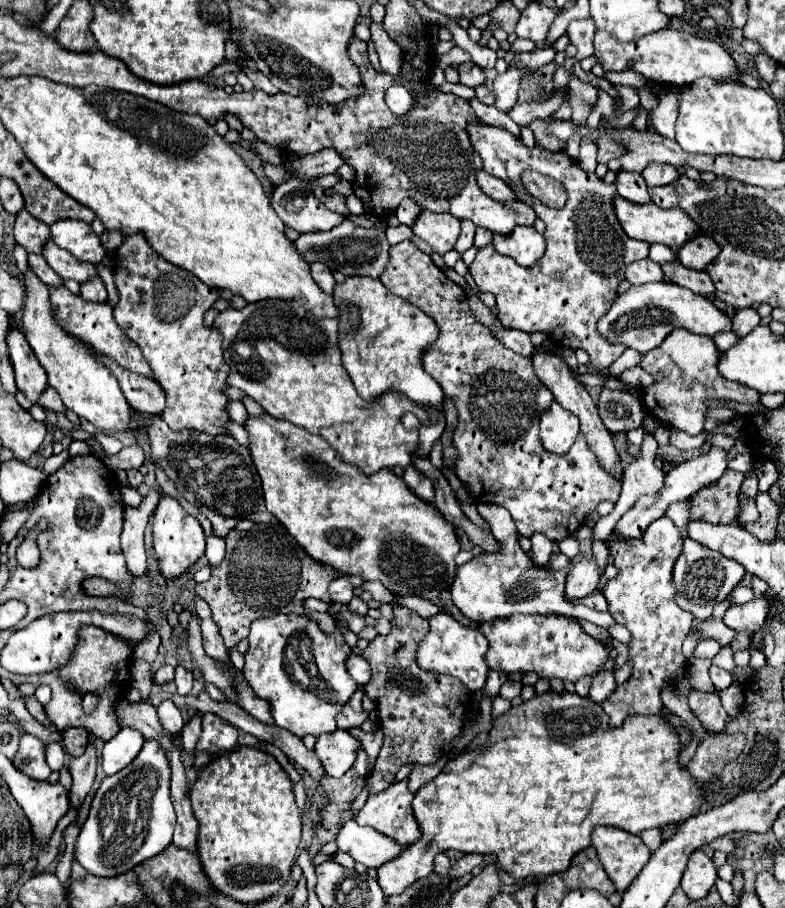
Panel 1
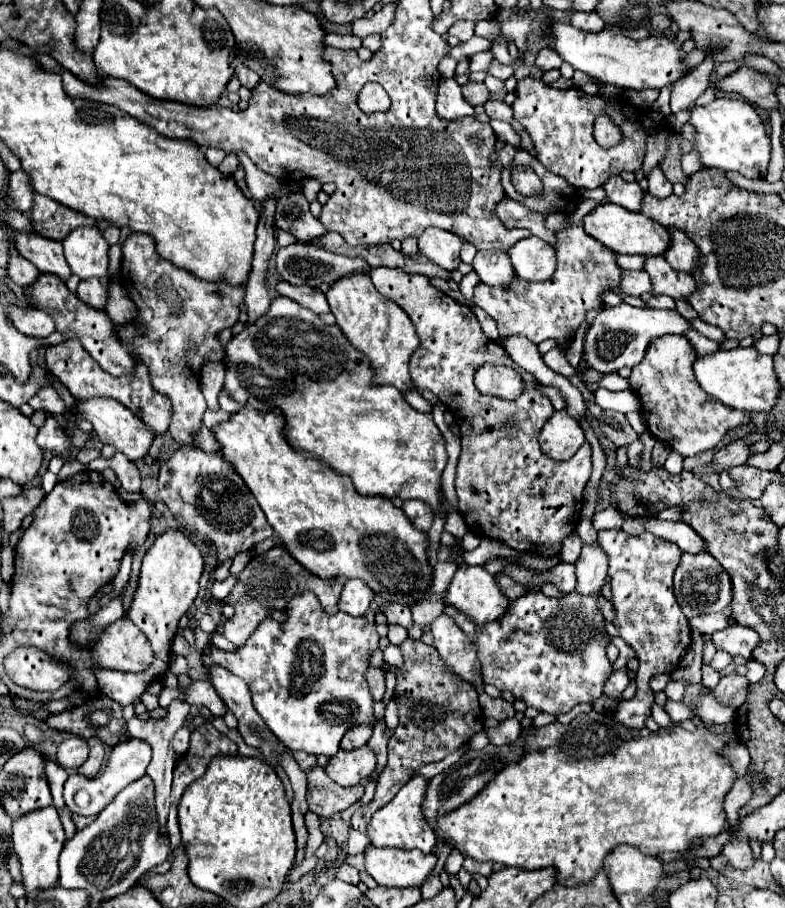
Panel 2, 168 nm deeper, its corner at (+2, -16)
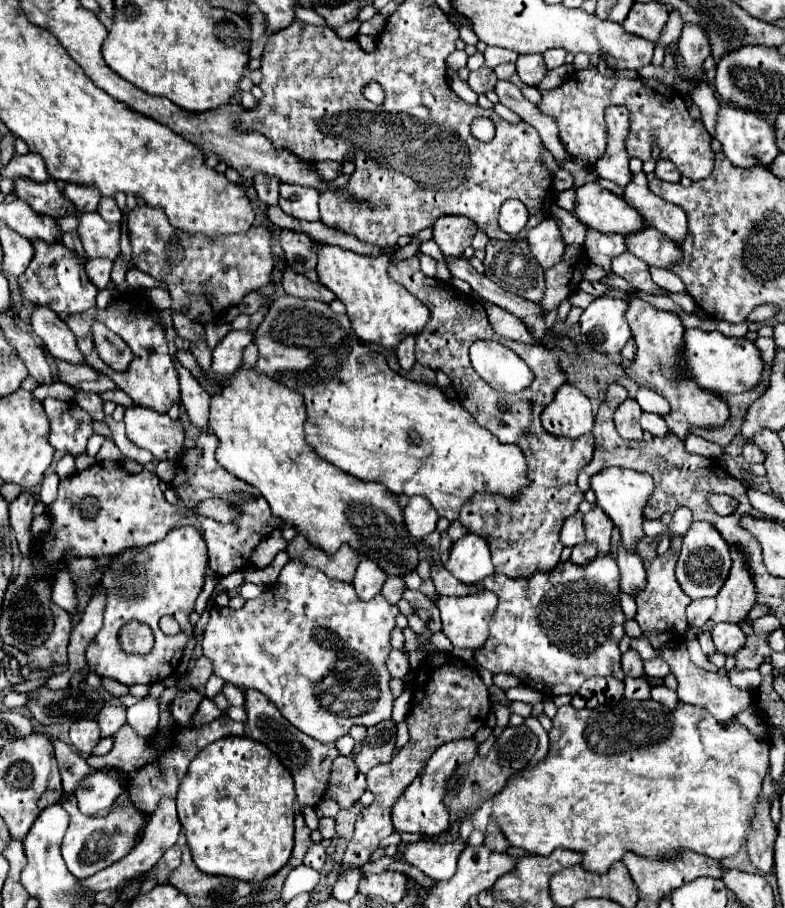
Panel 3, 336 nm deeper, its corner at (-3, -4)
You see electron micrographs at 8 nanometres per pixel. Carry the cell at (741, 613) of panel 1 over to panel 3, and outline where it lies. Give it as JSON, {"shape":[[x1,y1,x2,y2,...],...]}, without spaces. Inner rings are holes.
{"shape":[[720,622,712,630,712,640,714,640,716,652,720,652,724,656,734,656,744,646,746,634,742,632,742,628,738,624]]}

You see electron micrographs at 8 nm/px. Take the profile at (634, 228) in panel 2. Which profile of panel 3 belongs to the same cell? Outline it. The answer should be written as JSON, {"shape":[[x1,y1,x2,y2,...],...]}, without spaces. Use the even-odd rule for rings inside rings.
{"shape":[[598,182,578,186,574,206,578,220,598,232,616,232,628,236,646,226,642,216,632,210,624,198,604,190]]}

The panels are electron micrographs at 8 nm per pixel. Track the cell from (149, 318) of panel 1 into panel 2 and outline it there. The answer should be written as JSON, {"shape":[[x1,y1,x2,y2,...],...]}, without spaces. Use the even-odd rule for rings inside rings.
{"shape":[[131,234,123,242,121,284,137,306,137,318,117,330,119,342,149,368,151,386,171,400,173,418,169,436,179,446,195,446,195,436,207,410,201,394,201,370,209,362,223,360,225,348,219,342,219,332,237,322,245,288,205,282,187,270,175,268,157,256,155,240,147,234]]}

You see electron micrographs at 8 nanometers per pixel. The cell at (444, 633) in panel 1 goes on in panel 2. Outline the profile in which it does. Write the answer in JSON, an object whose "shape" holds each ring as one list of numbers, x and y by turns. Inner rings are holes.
{"shape":[[441,614,431,622,431,632,433,648,439,652,443,664,447,664,447,668,461,680,473,684,477,694,481,694,485,682,475,644,463,636,461,628,457,628,457,624,447,614]]}

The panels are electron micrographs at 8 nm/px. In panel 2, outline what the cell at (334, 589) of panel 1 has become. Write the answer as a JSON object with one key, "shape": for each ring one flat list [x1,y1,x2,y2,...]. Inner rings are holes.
{"shape":[[347,580,339,598,339,610,347,612,351,616,363,616,369,610,369,604,373,600,371,588,363,584,363,580]]}

